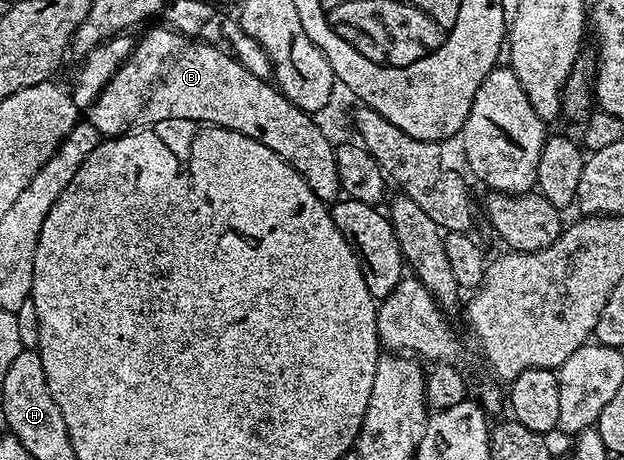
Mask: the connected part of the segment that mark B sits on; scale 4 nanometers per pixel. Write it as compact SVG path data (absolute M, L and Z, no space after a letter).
M174 28L166 29L144 29L144 34L136 42L131 36L109 38L82 59L83 67L75 78L73 97L79 113L99 135L118 136L140 128L158 127L158 122L175 121L203 122L199 124L229 128L277 152L277 156L281 156L281 160L288 162L303 177L305 184L313 188L313 192L322 202L334 204L340 201L341 187L337 174L335 147L325 140L324 133L312 115L297 108L297 104L290 102L279 91L279 87L268 79L253 76L253 72L246 70L235 59L234 53L227 51L226 54L226 49L187 38Z

